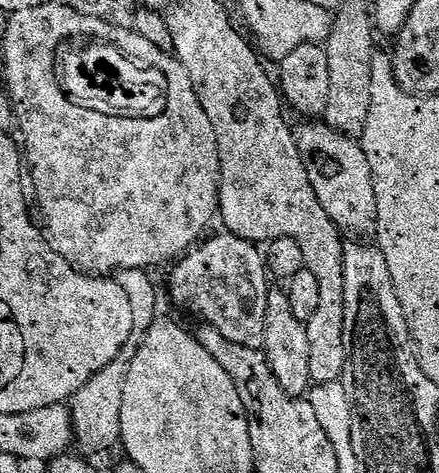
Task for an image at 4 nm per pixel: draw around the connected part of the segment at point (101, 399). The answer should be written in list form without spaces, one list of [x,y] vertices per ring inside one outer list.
[[[126,270],[119,277],[126,296],[130,296],[130,305],[134,311],[134,332],[126,340],[126,348],[102,372],[98,372],[87,384],[70,399],[74,438],[84,446],[112,446],[120,442],[120,409],[122,408],[122,388],[126,388],[126,375],[130,373],[130,364],[138,356],[138,348],[146,332],[157,321],[156,286],[152,283],[151,273],[142,270]]]

